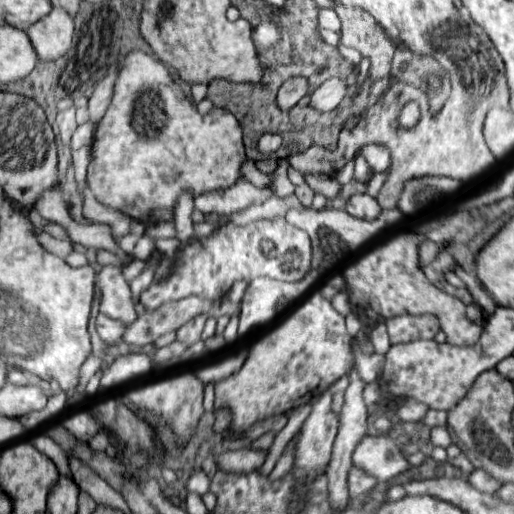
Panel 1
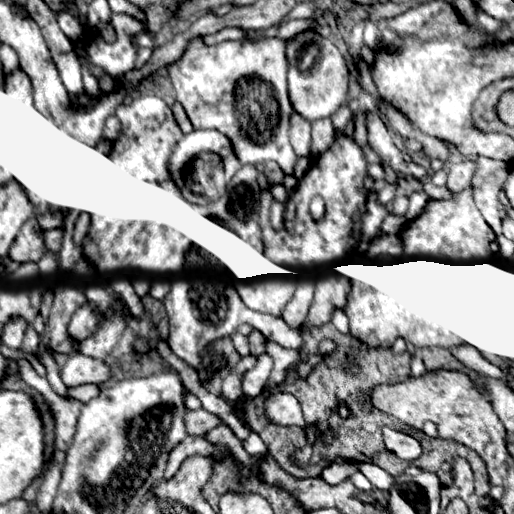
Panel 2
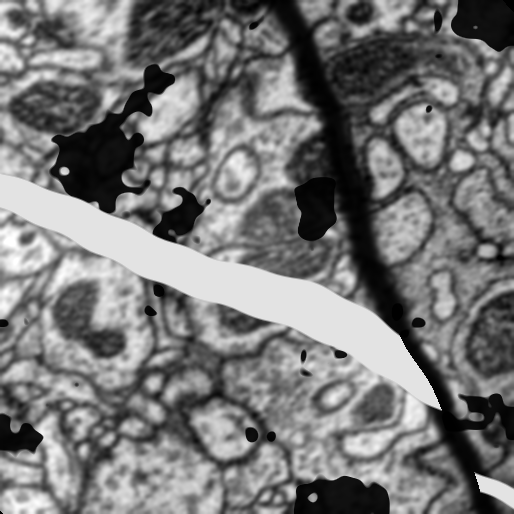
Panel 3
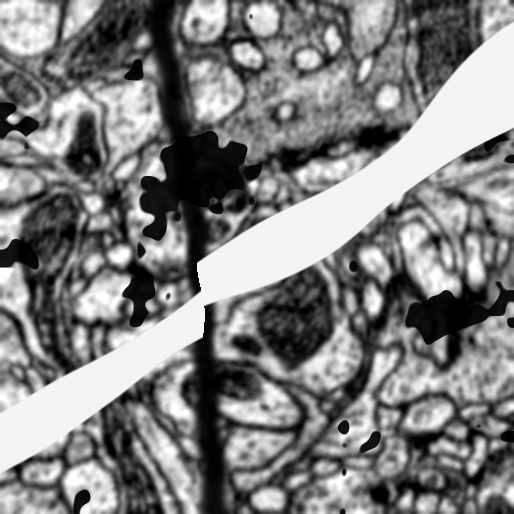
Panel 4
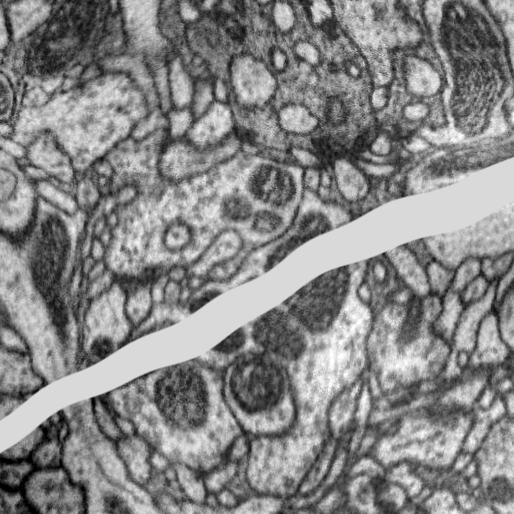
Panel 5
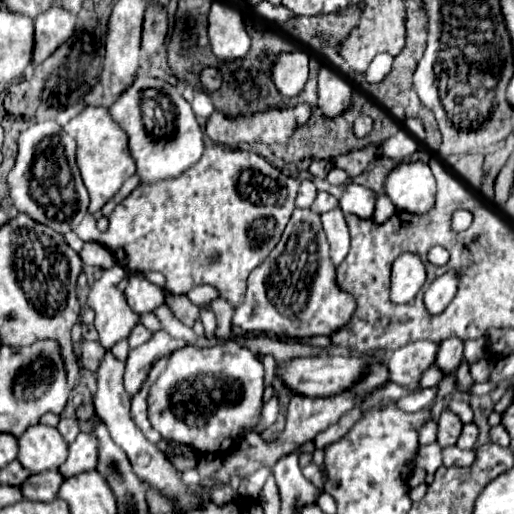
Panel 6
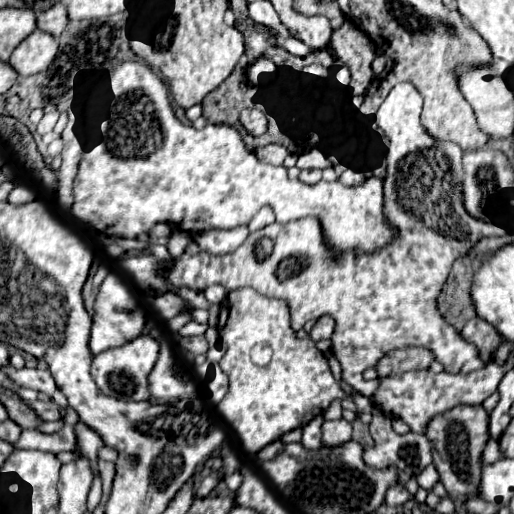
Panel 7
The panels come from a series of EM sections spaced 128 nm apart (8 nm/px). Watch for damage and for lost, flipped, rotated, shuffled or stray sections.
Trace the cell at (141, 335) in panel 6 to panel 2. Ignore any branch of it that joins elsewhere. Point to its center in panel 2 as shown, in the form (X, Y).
(299, 133)

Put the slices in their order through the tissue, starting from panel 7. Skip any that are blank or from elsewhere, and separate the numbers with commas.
7, 1, 2, 5, 4, 6, 3

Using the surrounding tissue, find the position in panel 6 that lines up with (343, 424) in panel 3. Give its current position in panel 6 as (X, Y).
(437, 275)

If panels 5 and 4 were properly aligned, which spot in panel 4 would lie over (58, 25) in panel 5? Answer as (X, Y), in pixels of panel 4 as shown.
(99, 23)

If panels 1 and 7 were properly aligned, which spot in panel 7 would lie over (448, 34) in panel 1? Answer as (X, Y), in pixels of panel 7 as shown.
(439, 22)

